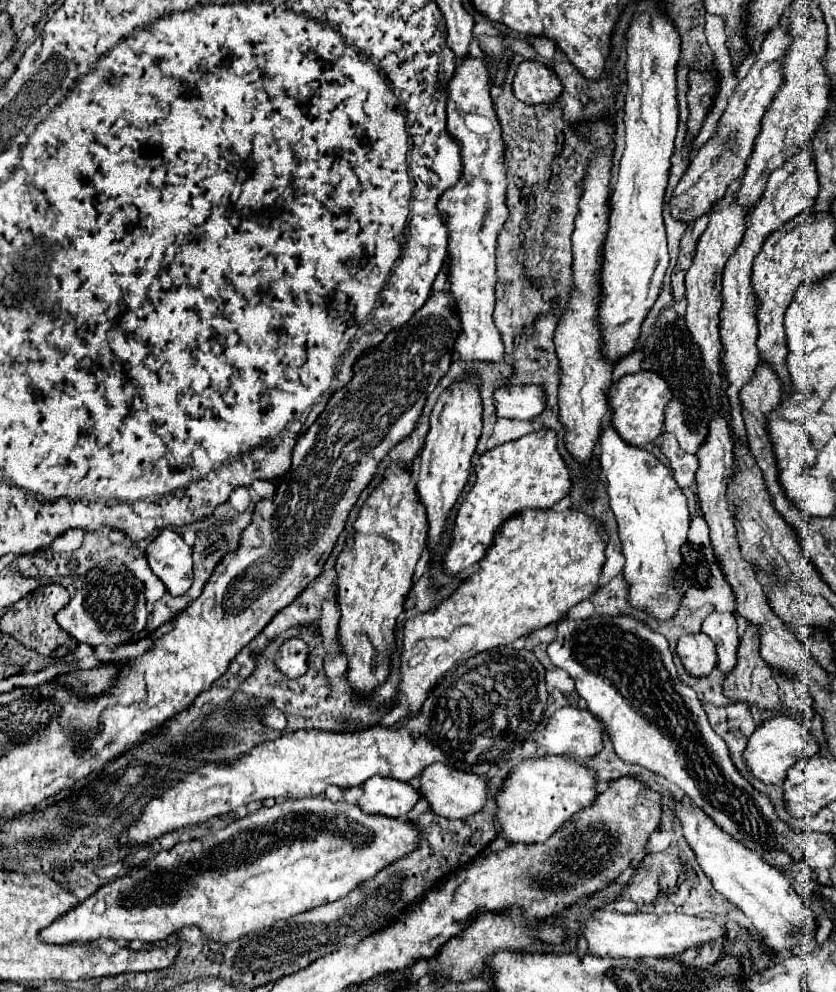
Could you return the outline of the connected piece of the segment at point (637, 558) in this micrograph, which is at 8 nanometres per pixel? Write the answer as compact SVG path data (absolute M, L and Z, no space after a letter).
M612 425L600 437L600 465L606 473L610 509L616 515L622 555L626 557L622 577L628 583L628 603L658 621L668 621L678 611L684 595L674 585L674 573L682 565L680 549L690 529L688 501L670 471L652 453L624 443Z

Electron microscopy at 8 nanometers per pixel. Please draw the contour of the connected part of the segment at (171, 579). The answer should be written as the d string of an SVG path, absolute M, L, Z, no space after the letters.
M160 531L144 555L152 573L166 585L170 595L178 597L192 585L192 547L178 533Z

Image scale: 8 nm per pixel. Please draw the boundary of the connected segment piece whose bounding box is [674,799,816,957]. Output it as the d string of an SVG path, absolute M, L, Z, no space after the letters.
M674 799L674 813L682 823L686 843L694 851L702 871L712 881L714 889L722 893L730 903L734 903L752 921L756 931L764 935L764 943L768 947L778 951L782 957L788 957L788 953L800 955L800 951L796 949L802 943L806 941L814 943L816 935L814 917L804 907L796 891L792 891L790 879L786 877L784 871L768 865L756 851L750 851L740 841L732 839L704 811Z

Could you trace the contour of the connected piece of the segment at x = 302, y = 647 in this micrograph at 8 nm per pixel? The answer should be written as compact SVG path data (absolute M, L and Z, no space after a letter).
M286 639L278 653L274 655L274 665L280 673L284 673L288 679L298 679L308 669L308 645L302 639Z

